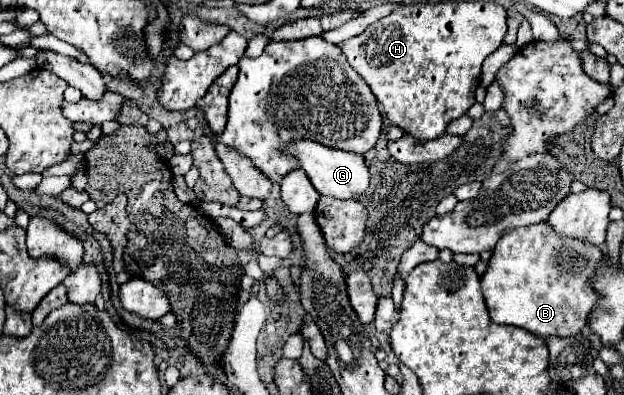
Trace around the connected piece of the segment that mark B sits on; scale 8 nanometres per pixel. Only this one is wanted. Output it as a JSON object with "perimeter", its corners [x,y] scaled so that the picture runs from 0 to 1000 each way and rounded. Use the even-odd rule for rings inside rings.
{"perimeter":[[[878,562],[808,587],[772,699],[772,739],[785,805],[795,820],[843,830],[869,856],[926,846],[962,765],[958,739],[942,714],[952,704],[965,648],[965,628],[929,613],[926,603],[894,597]]]}

